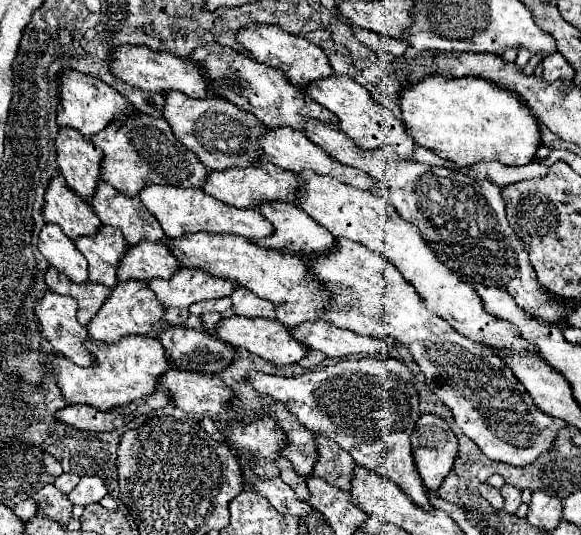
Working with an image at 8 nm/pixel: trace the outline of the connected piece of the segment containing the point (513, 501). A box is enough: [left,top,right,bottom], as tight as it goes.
[500,485,522,513]

